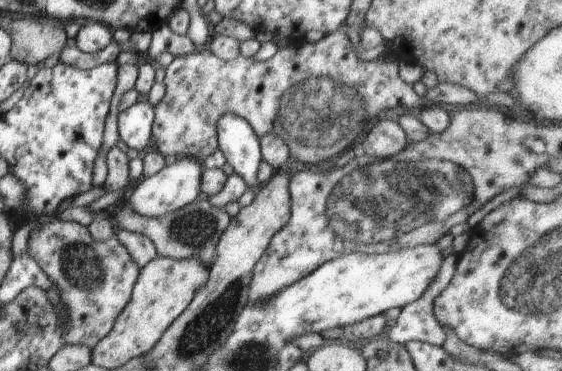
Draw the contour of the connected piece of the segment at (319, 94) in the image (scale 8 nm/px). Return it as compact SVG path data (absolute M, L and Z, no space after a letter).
M339 27L321 40L307 42L298 49L290 46L279 49L265 62L255 62L253 58L241 55L223 61L211 51L195 51L177 57L165 69L165 95L154 107L152 135L158 151L164 156L189 156L203 162L219 148L216 130L218 119L231 112L246 119L260 139L270 133L281 136L297 163L318 166L337 163L339 157L352 150L350 147L353 147L353 143L357 143L357 139L366 135L369 127L373 127L373 123L385 115L385 111L397 111L397 115L401 115L401 111L413 110L401 103L407 103L407 97L401 99L397 89L401 87L403 91L407 85L400 77L399 58L396 57L395 62L392 62L393 59L384 55L366 62L355 55L352 47L351 41Z

